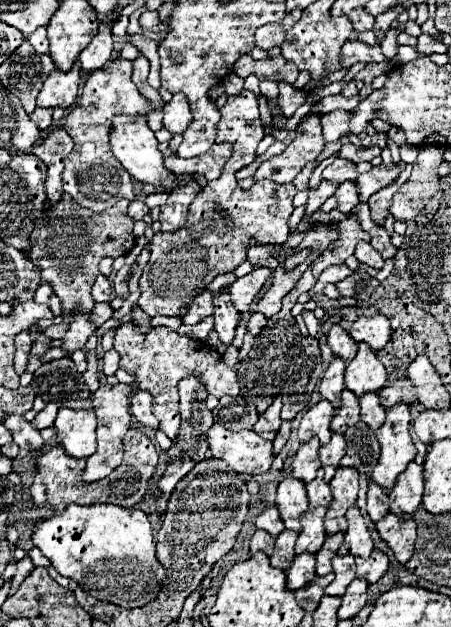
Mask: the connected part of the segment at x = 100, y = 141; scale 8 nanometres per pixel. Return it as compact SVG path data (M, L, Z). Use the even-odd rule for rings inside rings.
M122 57L110 61L106 67L94 71L82 87L82 95L76 101L76 107L66 117L64 129L74 139L74 151L66 157L66 167L62 173L64 193L68 193L80 207L92 211L104 211L120 199L134 199L132 177L122 169L122 165L112 157L108 145L108 133L114 115L148 115L150 103L138 93L138 87L132 83L132 61Z

